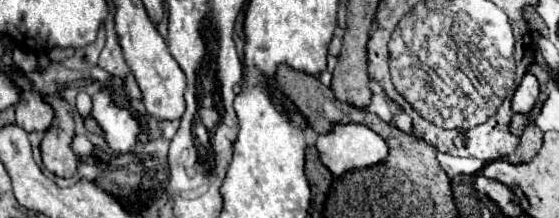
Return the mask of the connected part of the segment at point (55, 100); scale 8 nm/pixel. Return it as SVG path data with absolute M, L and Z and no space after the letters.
M41 94L41 98L45 98L45 102L49 102L55 112L55 118L41 142L43 164L57 176L71 176L79 162L69 146L75 132L71 108L63 98L53 94Z

